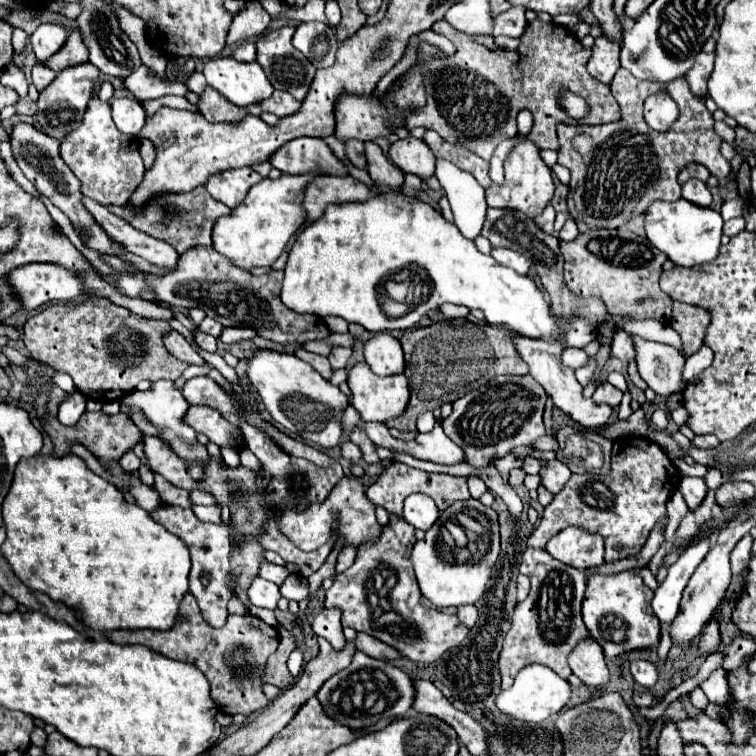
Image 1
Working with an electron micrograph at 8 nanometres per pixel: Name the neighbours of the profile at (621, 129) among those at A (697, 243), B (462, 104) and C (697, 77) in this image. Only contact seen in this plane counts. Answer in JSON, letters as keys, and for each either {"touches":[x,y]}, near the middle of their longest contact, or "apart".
{"A":{"touches":[660,200]},"B":{"touches":[617,105]},"C":{"touches":[691,90]}}

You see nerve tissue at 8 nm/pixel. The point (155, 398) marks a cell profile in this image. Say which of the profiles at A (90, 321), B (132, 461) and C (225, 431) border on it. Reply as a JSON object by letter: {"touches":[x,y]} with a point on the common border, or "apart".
{"A":{"touches":[163,378]},"B":"apart","C":{"touches":[187,423]}}

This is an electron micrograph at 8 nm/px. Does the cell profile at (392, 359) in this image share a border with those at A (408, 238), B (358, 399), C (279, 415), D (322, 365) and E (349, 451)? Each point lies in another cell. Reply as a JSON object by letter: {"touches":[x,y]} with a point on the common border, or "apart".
{"A":{"touches":[384,331]},"B":{"touches":[380,375]},"C":"apart","D":"apart","E":"apart"}

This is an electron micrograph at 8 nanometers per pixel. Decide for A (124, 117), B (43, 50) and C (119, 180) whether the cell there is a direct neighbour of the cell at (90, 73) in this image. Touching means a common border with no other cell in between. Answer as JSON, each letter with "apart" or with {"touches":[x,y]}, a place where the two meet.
{"A":"apart","B":"apart","C":{"touches":[81,119]}}

